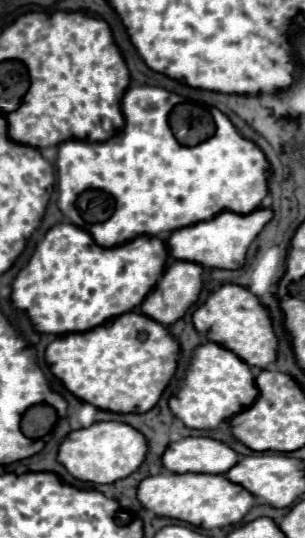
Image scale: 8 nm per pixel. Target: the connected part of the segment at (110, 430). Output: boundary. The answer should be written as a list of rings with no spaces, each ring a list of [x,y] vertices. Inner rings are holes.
[[[96,422],[88,428],[70,432],[60,444],[58,460],[78,480],[96,482],[96,484],[112,484],[136,472],[138,466],[144,462],[146,452],[148,452],[148,440],[140,430],[124,422]]]

